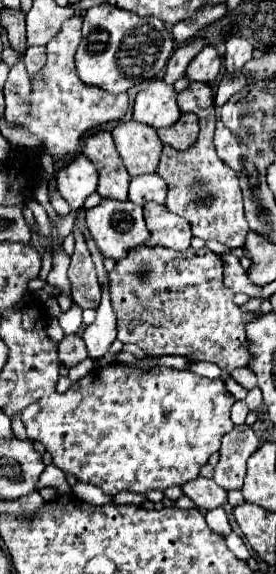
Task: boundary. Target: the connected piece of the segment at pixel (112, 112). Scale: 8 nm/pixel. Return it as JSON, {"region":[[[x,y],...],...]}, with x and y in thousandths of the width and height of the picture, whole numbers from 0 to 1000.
{"region":[[[264,28],[228,42],[221,56],[170,77],[170,111],[149,122],[149,129],[120,132],[112,139],[112,199],[98,199],[91,213],[76,216],[149,247],[163,247],[163,261],[199,275],[264,268],[286,254],[293,233],[322,223],[344,223],[402,209],[438,209],[460,195],[460,164],[395,164],[366,153],[315,150],[286,139],[272,122],[272,87],[286,80],[286,66],[293,31]]]}

